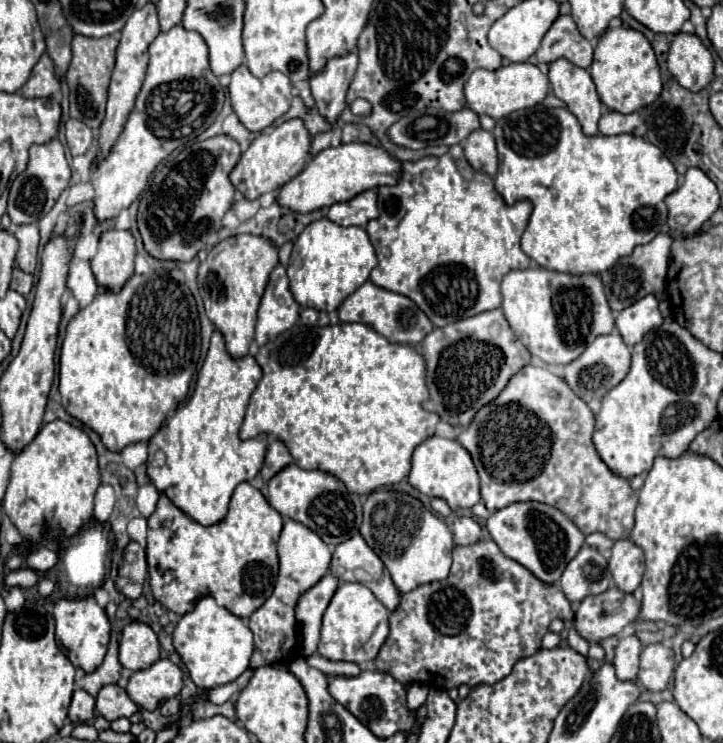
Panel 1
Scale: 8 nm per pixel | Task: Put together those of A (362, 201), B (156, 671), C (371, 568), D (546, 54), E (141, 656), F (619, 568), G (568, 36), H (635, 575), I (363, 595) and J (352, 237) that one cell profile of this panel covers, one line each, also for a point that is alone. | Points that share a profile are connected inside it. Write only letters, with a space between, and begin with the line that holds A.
A
B
C
D G
E
F H
I
J

